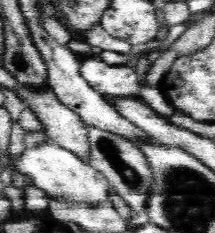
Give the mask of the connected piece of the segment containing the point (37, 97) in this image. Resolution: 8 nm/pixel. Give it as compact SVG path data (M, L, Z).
M16 81L16 96L25 104L25 107L34 114L34 118L38 120L40 132L43 136L54 146L67 150L70 154L73 154L84 163L85 166L94 168L92 156L92 143L91 143L91 130L88 124L82 118L79 111L72 109L66 105L66 103L60 100L59 95L55 93L55 90L50 86L48 81L36 83L28 83L22 81Z

